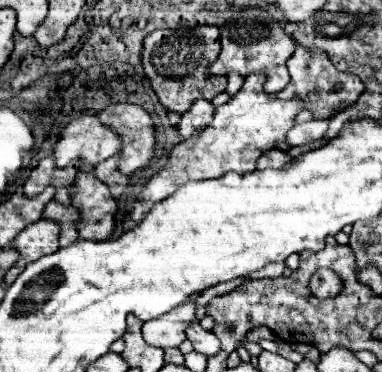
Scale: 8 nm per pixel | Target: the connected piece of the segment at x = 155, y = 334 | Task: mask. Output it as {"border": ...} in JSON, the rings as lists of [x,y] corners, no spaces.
{"border":[[[190,298],[184,304],[180,304],[180,308],[174,308],[172,312],[160,318],[144,322],[142,326],[144,340],[148,340],[148,344],[158,348],[178,346],[186,338],[186,328],[196,320],[196,310],[198,304],[194,298]]]}

